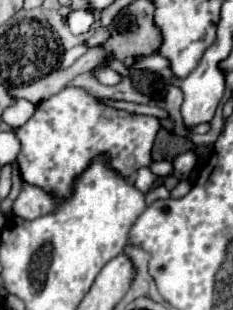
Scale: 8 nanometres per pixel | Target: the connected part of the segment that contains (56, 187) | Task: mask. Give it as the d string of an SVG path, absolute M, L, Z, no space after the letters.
M68 86L56 96L42 100L32 118L16 130L22 144L16 162L26 184L42 188L56 200L68 200L74 190L74 180L98 156L106 156L108 166L124 178L130 178L138 168L143 167L150 168L157 176L172 175L172 163L154 162L150 156L158 130L160 120L154 116L132 114L106 106L84 88Z

